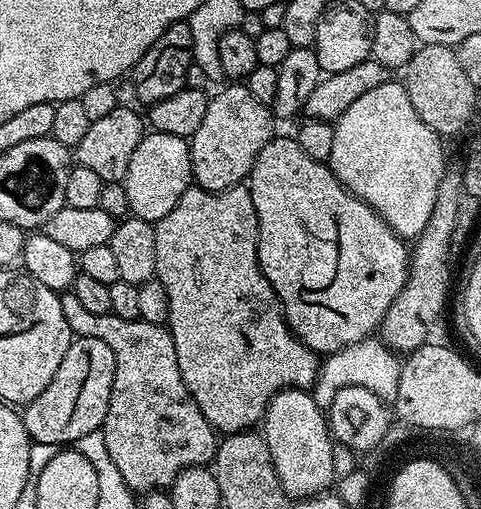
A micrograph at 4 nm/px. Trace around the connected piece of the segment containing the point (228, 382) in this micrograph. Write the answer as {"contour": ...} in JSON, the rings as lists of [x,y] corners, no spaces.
{"contour":[[[192,186],[181,194],[181,202],[165,214],[165,218],[154,221],[155,237],[157,238],[157,266],[155,267],[155,279],[165,286],[169,294],[169,318],[166,327],[171,330],[173,338],[173,350],[177,350],[177,366],[181,366],[181,378],[189,390],[189,394],[197,402],[201,414],[211,423],[212,428],[219,434],[233,432],[246,432],[254,429],[262,421],[267,413],[271,399],[283,388],[310,389],[319,377],[321,360],[317,353],[298,340],[291,332],[291,327],[283,317],[283,304],[273,286],[268,282],[257,258],[257,246],[259,245],[259,223],[257,222],[257,210],[253,210],[253,198],[250,187],[236,186],[226,188],[223,192],[210,192],[198,186]]]}

